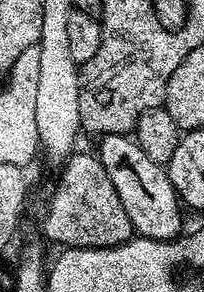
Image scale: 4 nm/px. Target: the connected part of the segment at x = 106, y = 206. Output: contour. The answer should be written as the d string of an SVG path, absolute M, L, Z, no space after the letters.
M74 153L64 160L62 167L65 168L57 179L57 188L41 223L51 242L61 243L62 248L114 247L134 238L131 217L127 217L127 209L123 209L119 193L115 193L115 185L111 185L111 177L107 177L107 169L103 169L96 154Z

